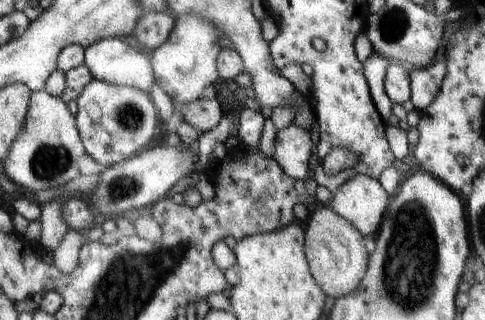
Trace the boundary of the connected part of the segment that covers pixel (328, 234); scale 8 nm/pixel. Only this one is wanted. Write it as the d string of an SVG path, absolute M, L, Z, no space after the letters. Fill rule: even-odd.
M327 204L312 206L304 250L312 276L326 295L338 299L354 293L365 275L369 252L363 234Z

